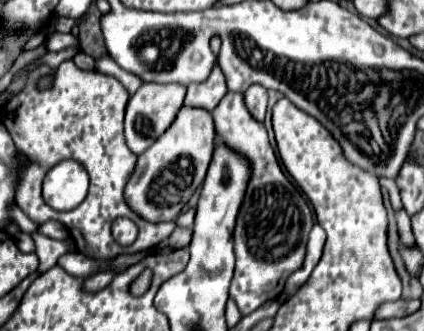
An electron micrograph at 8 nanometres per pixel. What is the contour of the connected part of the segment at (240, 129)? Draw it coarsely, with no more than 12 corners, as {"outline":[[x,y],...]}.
{"outline":[[241,93],[211,115],[251,167],[229,297],[249,315],[301,267],[313,227]]}

